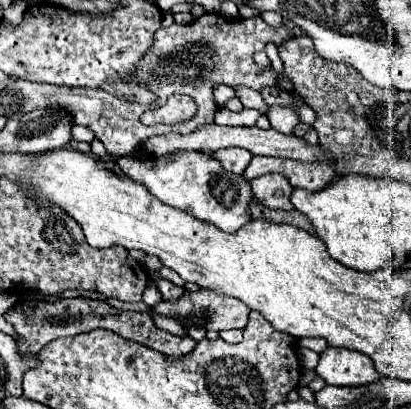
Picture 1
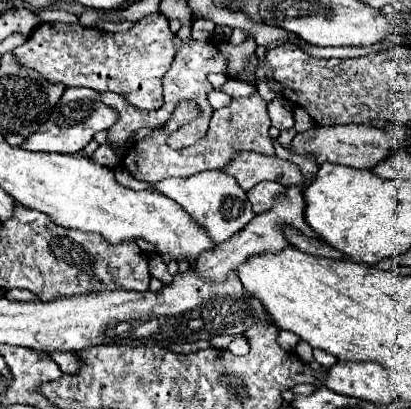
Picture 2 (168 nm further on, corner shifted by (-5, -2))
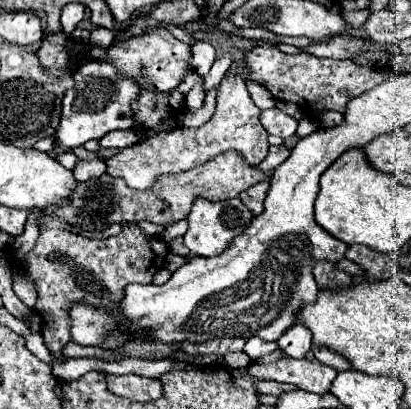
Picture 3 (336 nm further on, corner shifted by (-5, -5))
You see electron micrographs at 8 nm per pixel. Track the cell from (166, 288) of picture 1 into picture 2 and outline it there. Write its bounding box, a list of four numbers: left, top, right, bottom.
[149,255,173,285]

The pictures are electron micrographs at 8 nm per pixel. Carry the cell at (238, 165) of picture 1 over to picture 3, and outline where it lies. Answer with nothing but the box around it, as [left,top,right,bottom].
[105,74,267,190]

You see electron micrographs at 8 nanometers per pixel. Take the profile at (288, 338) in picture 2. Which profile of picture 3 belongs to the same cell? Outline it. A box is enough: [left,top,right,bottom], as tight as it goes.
[245,338,277,362]

